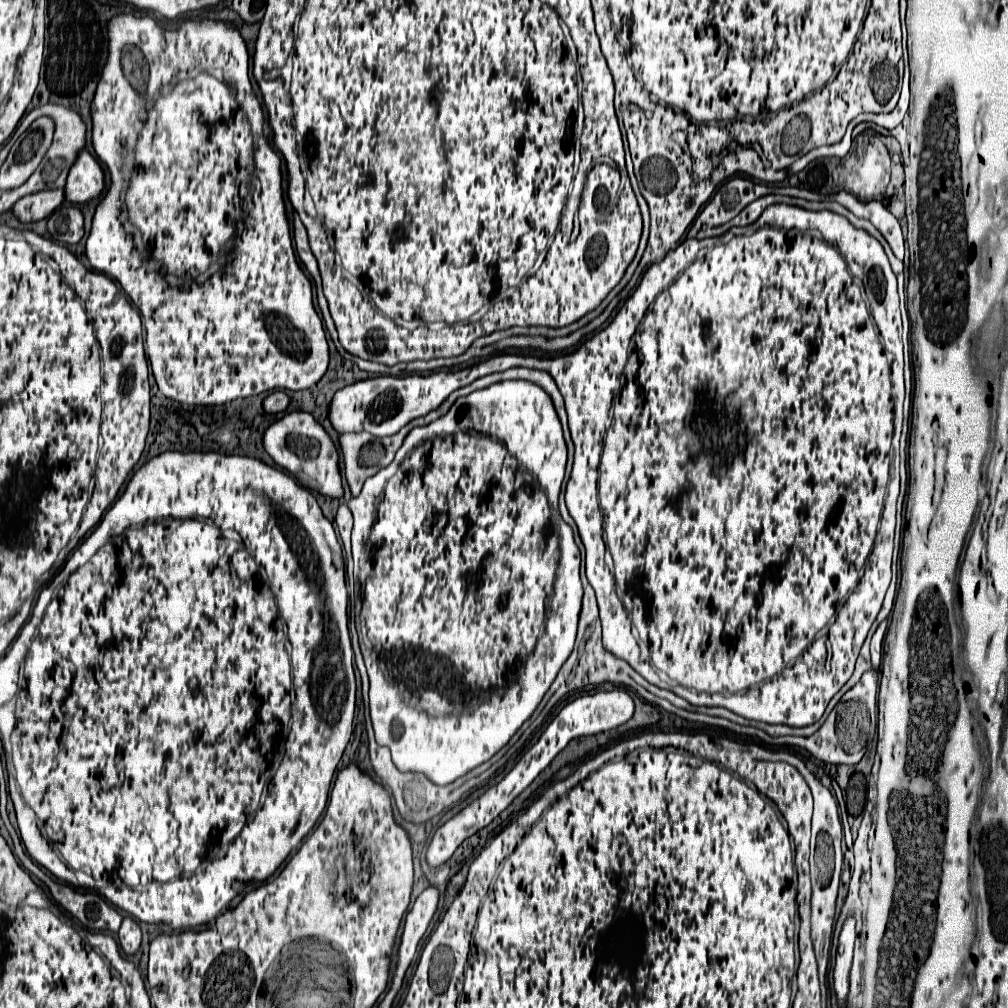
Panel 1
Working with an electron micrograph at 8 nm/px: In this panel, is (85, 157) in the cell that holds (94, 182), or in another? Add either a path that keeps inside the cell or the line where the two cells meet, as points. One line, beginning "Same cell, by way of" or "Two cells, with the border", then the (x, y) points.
Same cell, by way of (89, 174)

